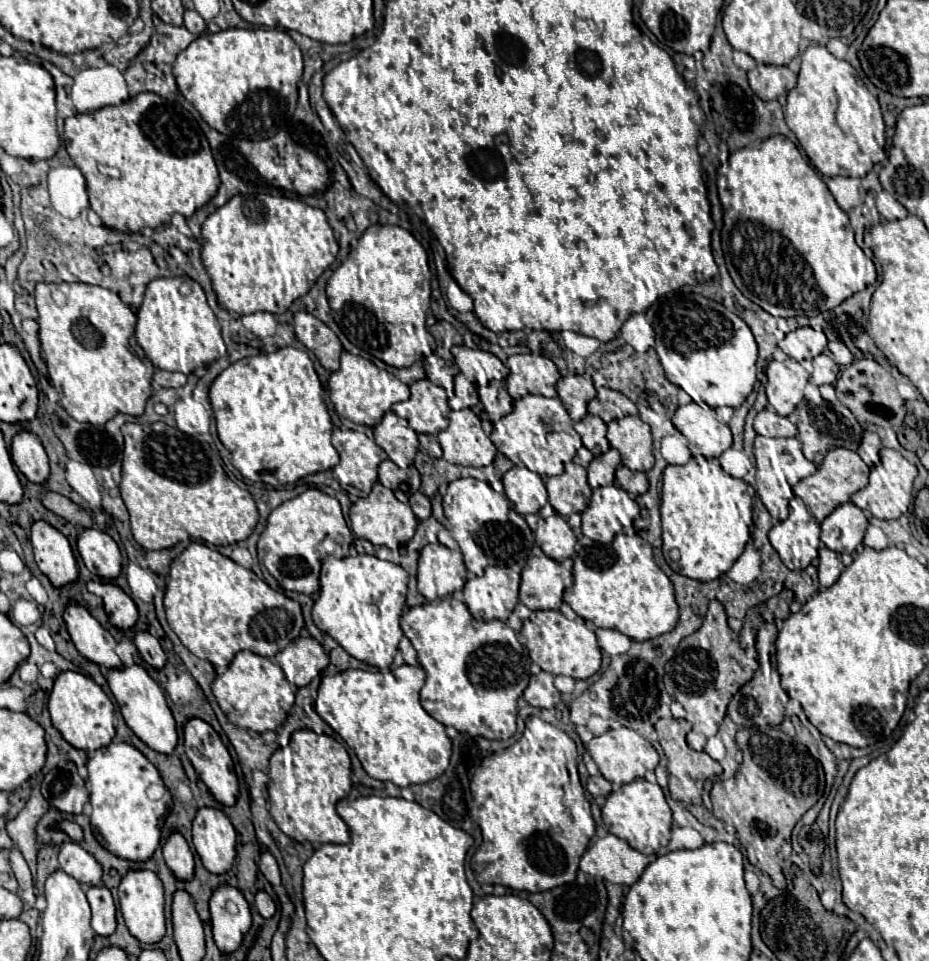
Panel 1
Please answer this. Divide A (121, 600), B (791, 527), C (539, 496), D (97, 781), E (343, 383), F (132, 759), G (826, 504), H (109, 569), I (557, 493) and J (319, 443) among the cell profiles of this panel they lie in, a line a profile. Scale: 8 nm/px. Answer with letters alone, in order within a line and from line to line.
A
B
C
D F
E
G
H
I
J

